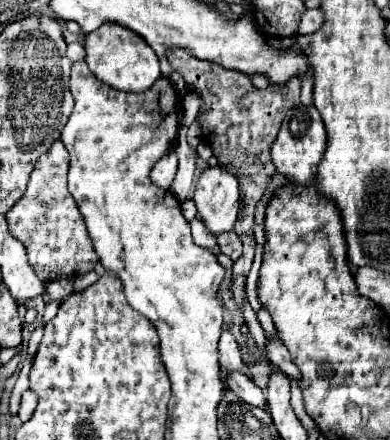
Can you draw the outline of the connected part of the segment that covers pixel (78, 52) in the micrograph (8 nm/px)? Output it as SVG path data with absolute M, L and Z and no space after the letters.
M72 42L72 44L68 44L66 56L68 56L72 62L82 62L82 60L86 58L86 52L84 52L84 48L82 48L80 42Z

